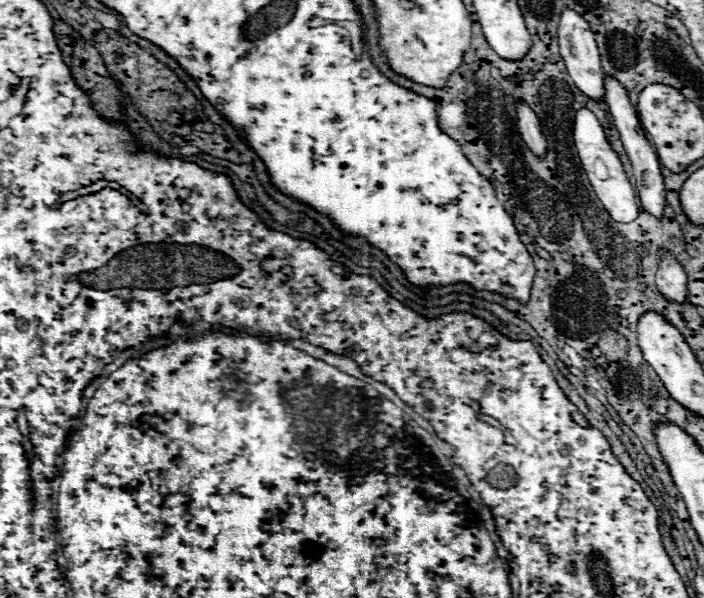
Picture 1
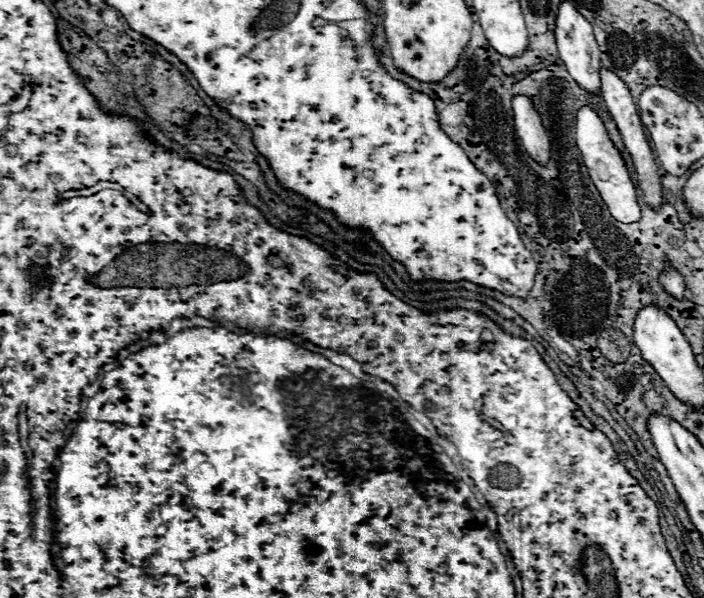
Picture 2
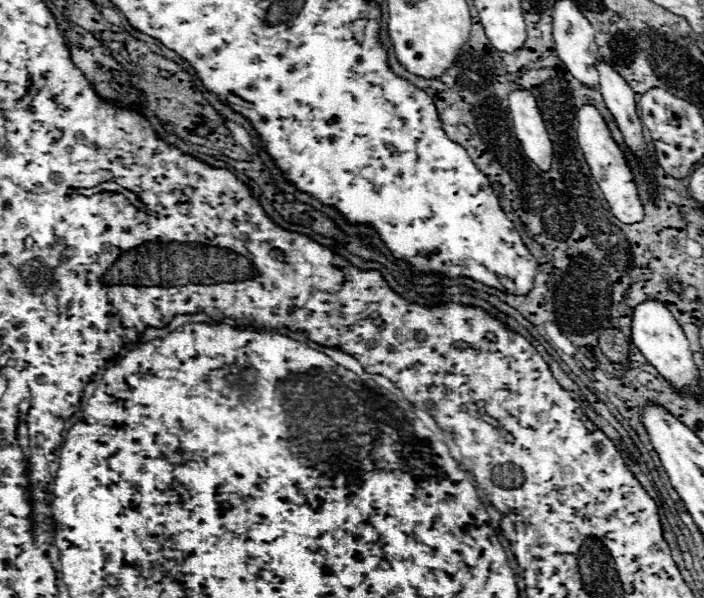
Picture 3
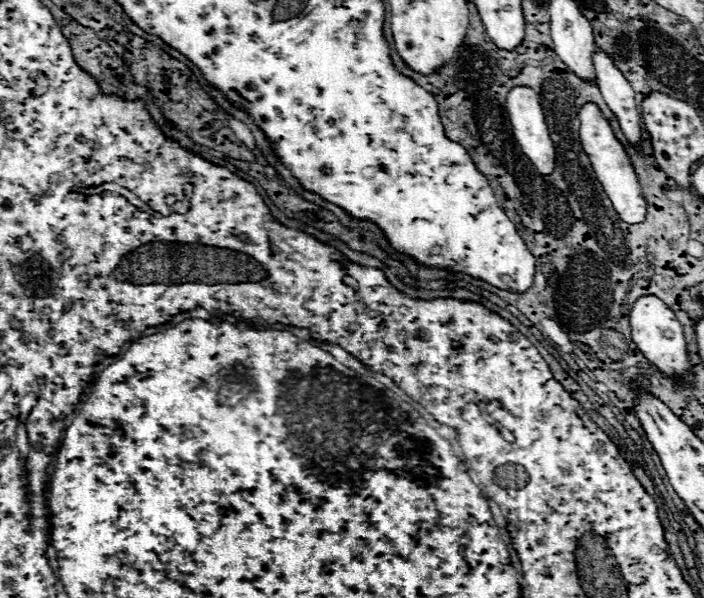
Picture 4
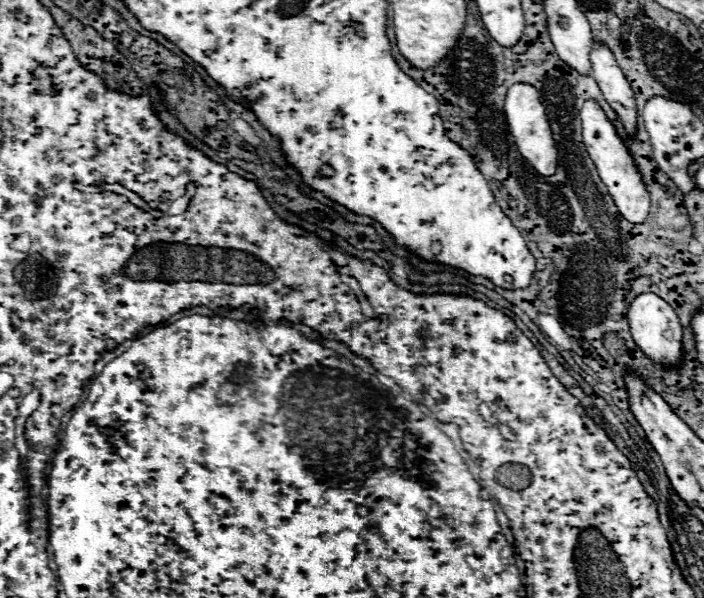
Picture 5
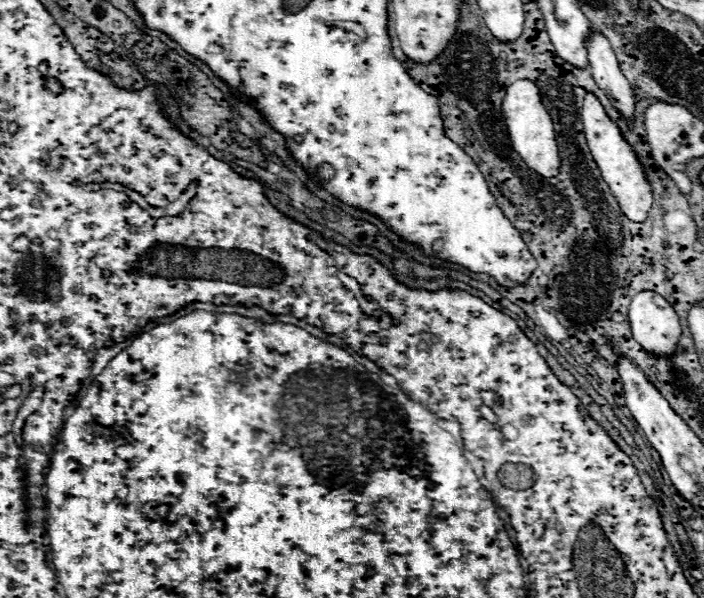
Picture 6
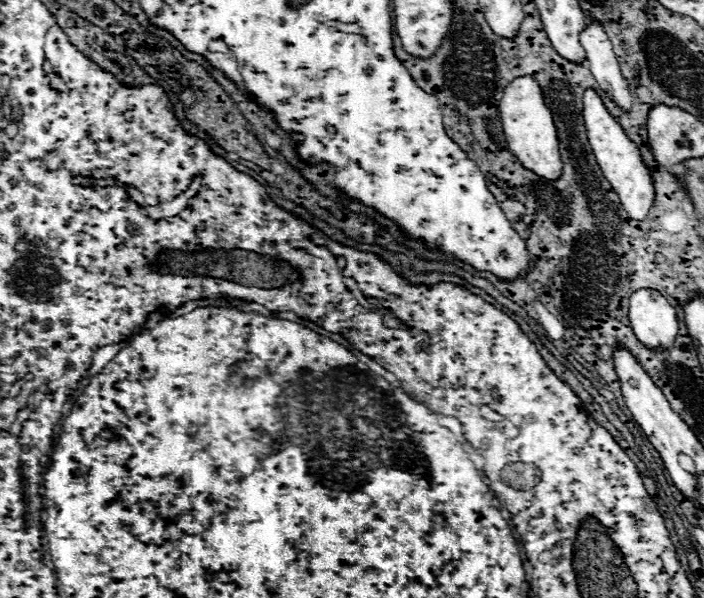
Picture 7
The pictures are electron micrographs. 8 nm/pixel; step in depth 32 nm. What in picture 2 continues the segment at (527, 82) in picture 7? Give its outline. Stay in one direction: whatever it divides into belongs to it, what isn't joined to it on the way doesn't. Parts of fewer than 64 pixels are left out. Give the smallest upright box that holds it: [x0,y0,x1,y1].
[512,96,550,164]

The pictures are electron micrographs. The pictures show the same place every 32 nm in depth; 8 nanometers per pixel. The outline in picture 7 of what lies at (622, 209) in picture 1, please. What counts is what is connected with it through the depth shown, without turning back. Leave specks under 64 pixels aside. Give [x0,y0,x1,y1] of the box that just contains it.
[582,88,654,220]

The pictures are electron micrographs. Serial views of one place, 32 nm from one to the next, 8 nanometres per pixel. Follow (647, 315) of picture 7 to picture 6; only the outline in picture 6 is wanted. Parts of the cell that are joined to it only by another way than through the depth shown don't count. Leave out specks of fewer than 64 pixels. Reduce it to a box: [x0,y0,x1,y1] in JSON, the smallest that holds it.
[628,292,682,356]

